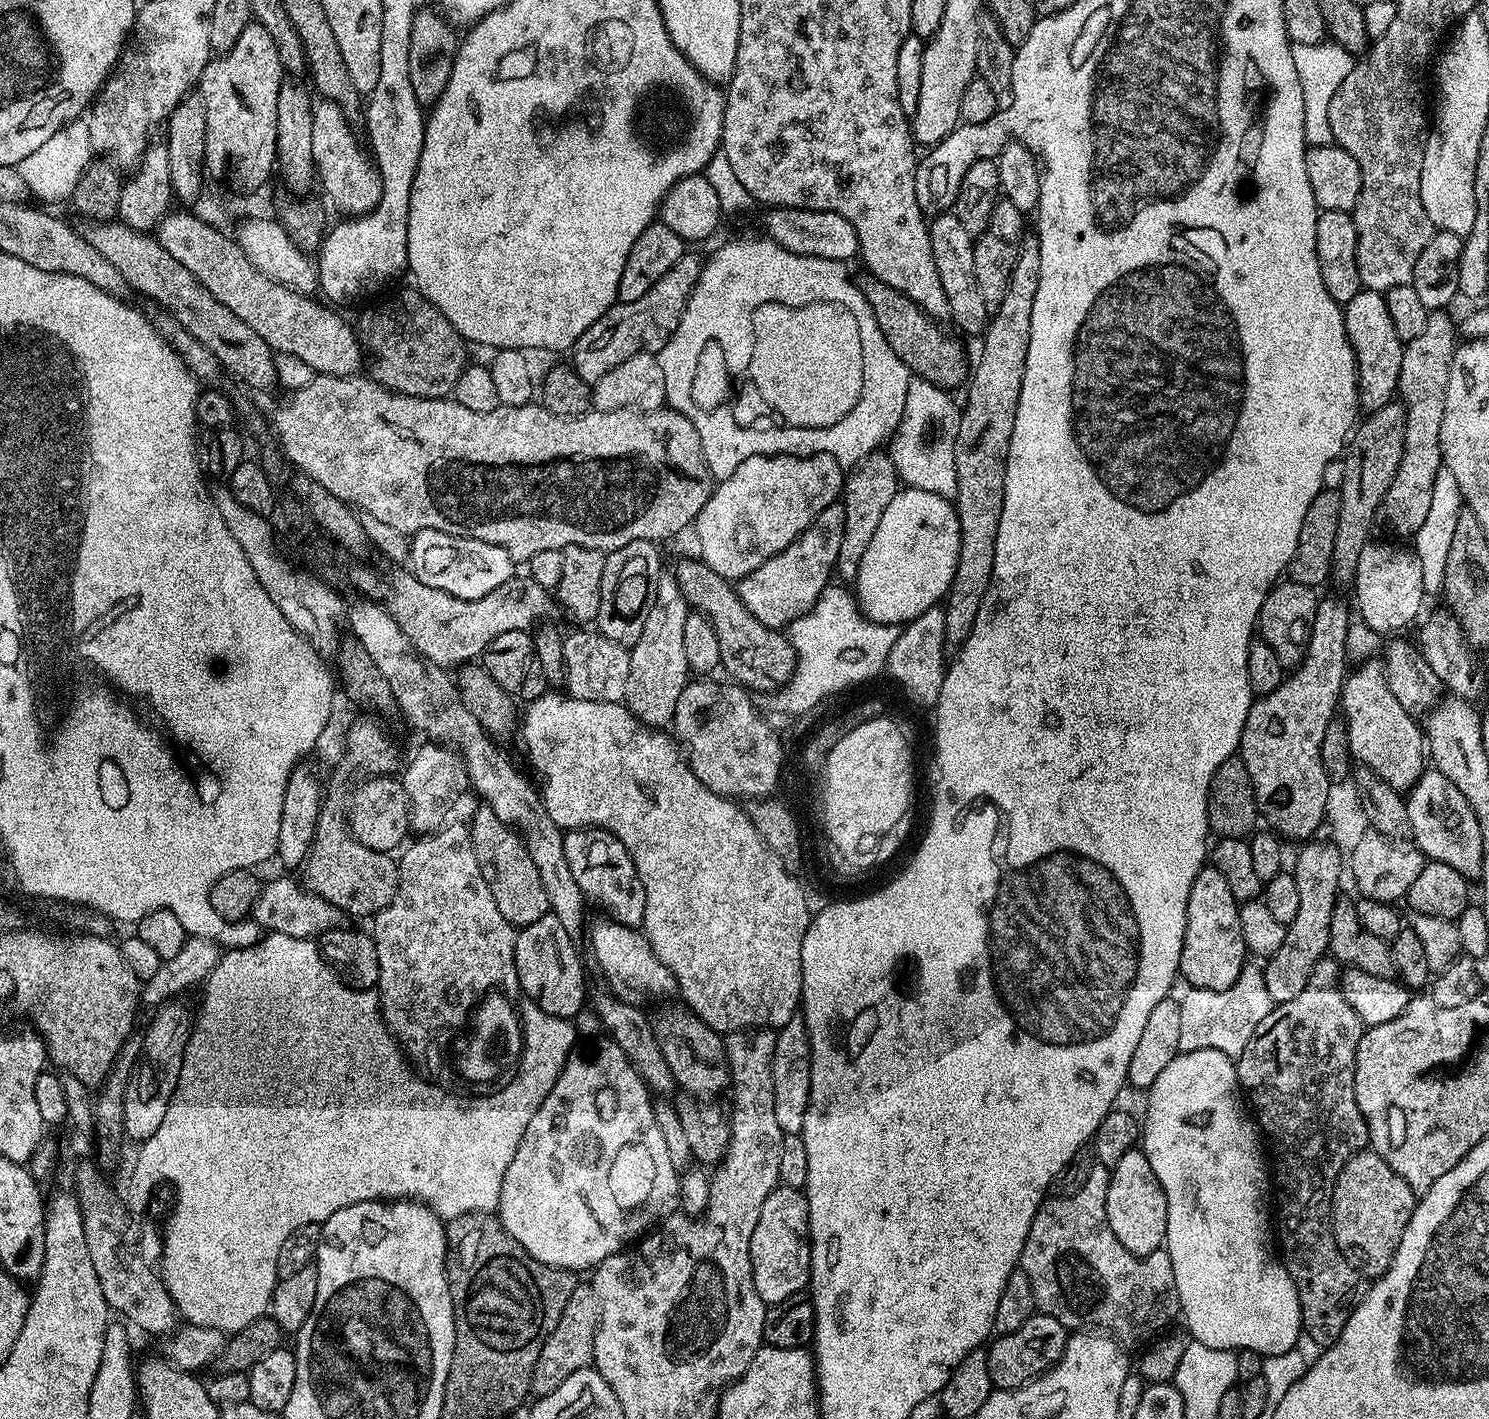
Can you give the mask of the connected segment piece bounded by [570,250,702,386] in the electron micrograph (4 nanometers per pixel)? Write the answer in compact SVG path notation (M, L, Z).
M692 250L685 251L684 256L678 258L678 262L674 262L674 266L670 266L670 270L666 274L662 274L662 278L658 278L658 282L654 282L654 286L650 286L650 290L646 290L646 294L642 294L642 298L638 298L638 302L613 304L612 308L606 310L606 314L602 314L602 318L598 318L598 322L594 322L594 326L587 328L582 334L582 338L578 338L572 345L570 349L571 367L575 368L576 373L591 386L598 382L598 378L602 378L602 374L606 374L606 370L614 370L614 366L618 366L618 362L626 362L626 358L634 358L634 354L639 352L659 354L662 346L666 346L666 342L670 342L674 330L678 330L682 310L686 310L686 302L698 282L701 267L701 257L696 257Z

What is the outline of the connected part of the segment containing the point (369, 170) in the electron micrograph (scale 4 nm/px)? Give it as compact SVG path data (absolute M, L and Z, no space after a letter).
M321 99L319 103L313 107L312 110L312 121L314 126L312 127L312 149L314 149L314 166L316 167L316 175L318 177L318 184L321 184L324 187L323 195L326 197L327 203L333 208L336 207L338 211L341 212L340 216L344 218L359 217L364 216L370 211L374 211L375 207L378 206L379 199L382 198L382 182L380 181L379 170L376 168L376 165L373 163L373 157L369 155L366 151L365 145L362 143L360 145L360 140L356 137L356 130L353 128L353 125L348 123L347 118L344 117L344 111L335 102L332 100Z

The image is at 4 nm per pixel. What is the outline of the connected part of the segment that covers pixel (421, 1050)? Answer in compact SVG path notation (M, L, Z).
M445 822L441 828L421 835L416 838L412 845L409 843L403 849L404 857L399 857L400 865L400 888L394 894L394 898L387 904L381 912L377 912L371 921L370 935L378 950L378 966L380 967L380 983L378 993L380 997L380 1010L383 1013L384 1021L388 1025L389 1031L396 1037L397 1044L400 1045L405 1057L413 1065L416 1064L436 1064L440 1060L440 1032L455 1034L460 1025L460 1020L464 1020L464 1012L468 1012L468 1004L472 1004L472 992L477 990L490 990L499 988L505 983L507 978L515 977L516 963L514 962L514 946L516 945L517 929L506 919L502 918L502 910L498 910L498 905L494 902L494 894L490 894L490 886L486 886L486 878L482 878L482 870L478 866L478 858L472 849L472 834L467 823L452 824Z

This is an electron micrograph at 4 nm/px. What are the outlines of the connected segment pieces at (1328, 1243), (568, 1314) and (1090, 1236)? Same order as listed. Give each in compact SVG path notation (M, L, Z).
M1331 958L1319 960L1314 966L1314 970L1310 970L1310 982L1306 982L1303 990L1296 997L1290 998L1290 1002L1282 1002L1272 1007L1270 1014L1266 1014L1266 1018L1262 1018L1262 1022L1258 1022L1258 1026L1254 1026L1254 1034L1250 1034L1250 1042L1246 1042L1246 1050L1242 1050L1242 1054L1235 1057L1234 1060L1239 1087L1242 1089L1247 1103L1250 1105L1263 1139L1270 1149L1270 1164L1274 1169L1274 1208L1275 1211L1276 1208L1280 1211L1280 1224L1278 1220L1278 1248L1282 1253L1284 1268L1290 1274L1290 1278L1298 1290L1302 1331L1310 1334L1310 1338L1314 1338L1314 1342L1318 1342L1321 1346L1335 1344L1336 1339L1342 1334L1342 1330L1346 1326L1346 1322L1350 1318L1353 1307L1358 1300L1358 1292L1356 1296L1358 1273L1352 1267L1352 1263L1338 1250L1336 1239L1332 1233L1332 1191L1336 1185L1338 1174L1345 1162L1351 1156L1356 1155L1357 1152L1369 1147L1368 1127L1362 1118L1362 1110L1358 1110L1358 1102L1354 1094L1354 1074L1356 1073L1358 1042L1365 1034L1366 1025L1358 1018L1358 1014L1354 1014L1354 1006L1350 1006L1350 1002L1346 1002L1346 998L1340 993L1341 971L1341 965L1337 961Z
M577 1283L574 1294L570 1294L570 1302L566 1302L566 1310L562 1310L562 1318L558 1318L558 1326L554 1326L554 1334L546 1338L546 1346L542 1346L542 1354L538 1354L538 1362L534 1362L532 1375L533 1397L539 1398L558 1390L570 1374L589 1367L594 1354L594 1334L598 1330L600 1307L598 1294L594 1294L591 1283Z
M1096 1162L1090 1170L1090 1178L1086 1178L1078 1194L1045 1199L1034 1214L1034 1222L1030 1222L1030 1234L1026 1234L1018 1266L1026 1278L1030 1278L1037 1309L1049 1321L1057 1320L1067 1330L1080 1330L1085 1326L1103 1330L1115 1337L1125 1349L1133 1350L1155 1341L1164 1330L1160 1328L1181 1315L1180 1299L1174 1282L1174 1266L1167 1251L1135 1256L1122 1246L1122 1242L1118 1242L1118 1238L1114 1238L1114 1230L1110 1230L1106 1218L1106 1190L1111 1177L1111 1171Z

